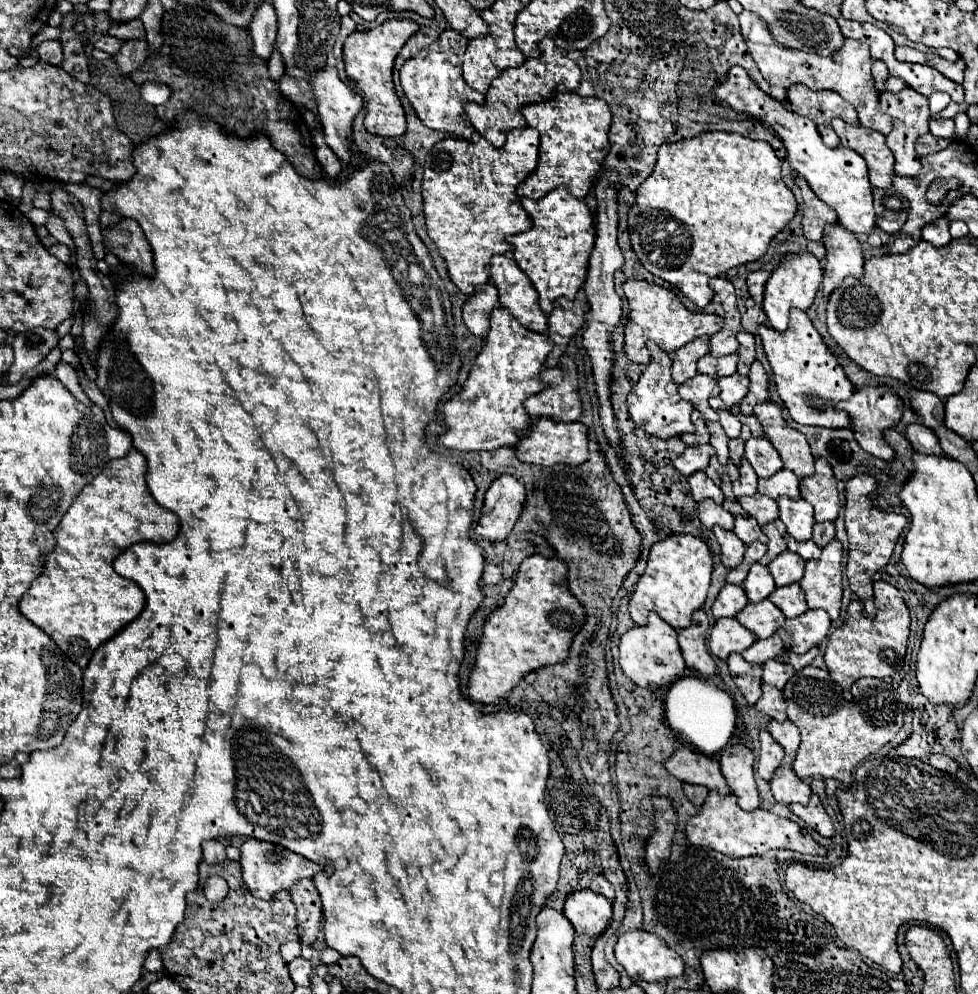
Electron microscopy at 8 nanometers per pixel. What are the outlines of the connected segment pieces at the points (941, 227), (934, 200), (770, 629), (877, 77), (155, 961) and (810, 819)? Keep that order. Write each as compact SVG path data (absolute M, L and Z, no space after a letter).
M937 218L935 222L923 226L923 240L931 242L933 246L947 246L951 242L951 234L949 234L949 220Z
M949 178L949 180L935 180L931 186L929 186L929 190L927 190L927 200L931 202L931 204L939 204L943 198L945 198L945 194L949 192L949 190L957 190L961 184L955 180L955 178Z
M761 600L757 604L747 604L735 618L747 630L751 630L757 638L773 636L785 622L783 612L771 600Z
M875 60L875 62L873 62L873 80L875 80L875 88L877 88L877 92L883 92L883 82L887 80L887 76L889 76L887 66L885 66L883 62Z
M151 950L151 952L147 954L145 970L147 970L147 972L161 972L161 970L163 970L163 962L159 960L159 950Z
M811 794L811 800L807 806L801 806L801 804L789 804L789 810L799 816L809 828L813 828L815 832L819 832L821 836L833 836L833 822L831 818L827 816L821 800Z

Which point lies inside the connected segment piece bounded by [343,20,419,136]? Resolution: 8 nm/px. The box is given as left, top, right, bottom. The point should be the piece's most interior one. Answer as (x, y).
(368, 55)

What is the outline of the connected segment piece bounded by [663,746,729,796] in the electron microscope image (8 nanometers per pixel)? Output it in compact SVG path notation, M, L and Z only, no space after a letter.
M681 746L673 752L671 758L663 762L663 766L669 774L679 778L681 782L701 784L709 790L719 792L721 796L729 794L729 788L719 770L719 762L703 752L695 752L687 746Z

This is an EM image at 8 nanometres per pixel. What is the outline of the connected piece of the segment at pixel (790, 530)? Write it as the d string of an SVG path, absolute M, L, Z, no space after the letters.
M779 498L779 512L781 520L787 526L787 534L793 536L795 540L811 540L813 532L813 510L809 502L803 500L789 500L789 498Z

